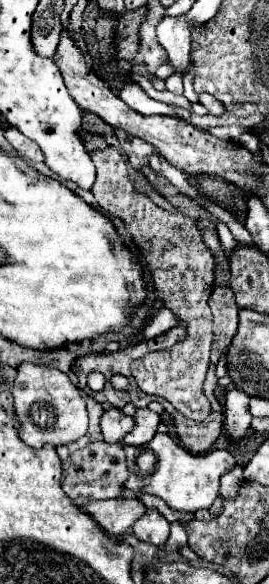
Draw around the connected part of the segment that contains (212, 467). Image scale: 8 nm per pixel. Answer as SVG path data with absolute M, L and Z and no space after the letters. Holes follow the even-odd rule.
M155 433L151 443L147 443L145 447L125 445L125 453L127 453L127 463L133 465L131 475L125 481L125 487L131 489L133 493L143 491L149 495L157 495L173 511L185 511L185 513L193 513L197 509L209 509L219 493L221 475L225 475L235 465L235 457L229 451L209 451L203 455L195 455L195 453L187 451L183 445L179 445L167 433ZM147 449L153 451L155 463L149 473L141 473L137 467L137 457Z

